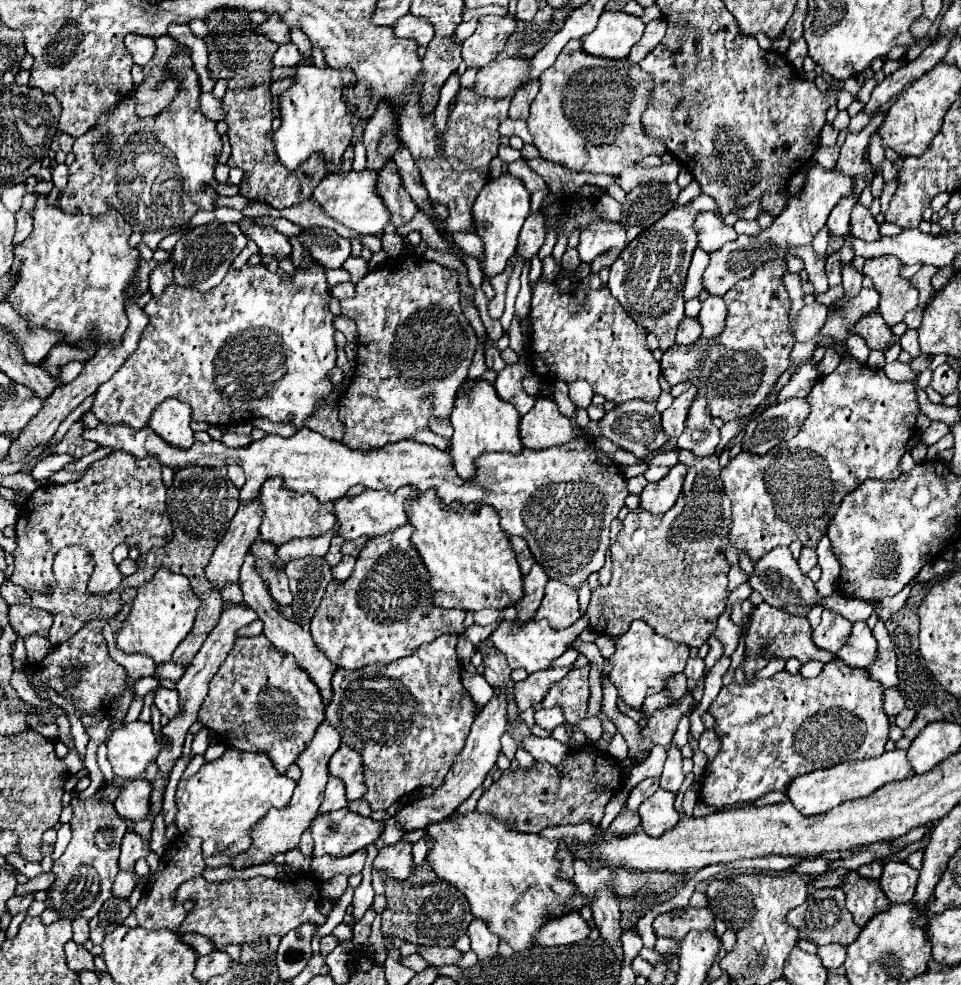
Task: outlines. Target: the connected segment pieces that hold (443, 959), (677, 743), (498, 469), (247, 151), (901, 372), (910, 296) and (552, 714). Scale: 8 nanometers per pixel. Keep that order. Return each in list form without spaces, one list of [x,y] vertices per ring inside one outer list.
[[[420,947],[418,953],[430,963],[430,965],[456,965],[462,959],[462,951],[452,947]]]
[[[684,717],[684,721],[680,721],[680,725],[678,725],[678,733],[674,735],[674,739],[672,739],[672,745],[681,749],[688,743],[688,731],[690,731],[690,727],[688,727],[688,717]]]
[[[100,423],[94,429],[84,427],[82,437],[96,441],[98,445],[106,445],[110,449],[120,449],[120,451],[132,453],[134,457],[146,457],[150,453],[162,465],[168,465],[172,469],[182,469],[182,467],[190,467],[190,465],[202,465],[202,467],[240,465],[246,473],[246,485],[240,489],[242,501],[254,499],[256,493],[260,491],[260,485],[268,477],[282,477],[286,489],[294,489],[300,493],[310,491],[318,497],[318,501],[324,501],[324,503],[344,497],[348,487],[352,487],[356,483],[362,483],[364,487],[370,487],[370,489],[390,489],[390,493],[394,493],[402,485],[416,485],[420,491],[436,489],[438,497],[444,503],[452,503],[452,501],[480,503],[482,501],[486,505],[492,505],[498,511],[498,515],[502,519],[502,529],[508,535],[520,535],[526,539],[536,563],[544,565],[550,579],[560,579],[566,585],[572,585],[574,589],[578,589],[580,583],[584,579],[588,579],[588,575],[592,571],[602,569],[606,551],[610,547],[610,535],[608,535],[610,523],[612,523],[612,519],[618,517],[620,509],[624,507],[624,499],[628,495],[626,477],[622,475],[622,469],[616,467],[616,463],[610,457],[600,453],[594,447],[594,443],[588,441],[586,437],[580,437],[576,441],[570,441],[560,447],[550,447],[550,449],[522,449],[518,455],[514,455],[514,453],[482,453],[474,461],[476,473],[472,479],[458,477],[454,465],[446,459],[446,451],[440,451],[426,443],[418,443],[414,439],[402,439],[402,441],[388,443],[384,447],[370,449],[370,451],[354,451],[354,449],[346,447],[344,443],[328,439],[306,427],[298,429],[292,437],[266,435],[264,439],[252,441],[250,445],[238,447],[238,449],[226,447],[222,441],[214,441],[214,439],[208,443],[194,441],[194,445],[190,449],[180,449],[180,447],[166,443],[160,435],[154,433],[154,429],[150,425],[144,425],[142,429],[132,429],[126,423],[116,423],[116,425]]]
[[[224,11],[222,21],[208,21],[210,25],[210,37],[208,51],[210,51],[210,73],[212,79],[226,79],[230,91],[238,93],[226,93],[222,99],[224,105],[224,121],[228,125],[228,139],[232,145],[232,155],[228,159],[228,165],[242,167],[246,171],[246,179],[242,181],[240,193],[248,199],[262,199],[274,209],[292,207],[296,203],[302,203],[310,199],[312,189],[324,179],[326,169],[320,165],[320,157],[310,157],[304,165],[300,165],[300,173],[288,173],[276,157],[274,145],[272,145],[272,93],[270,93],[270,81],[272,81],[272,57],[278,43],[270,41],[266,35],[258,35],[248,27],[246,13],[232,13]]]
[[[900,361],[886,363],[884,373],[886,373],[892,381],[896,381],[896,377],[910,377],[910,379],[914,379],[914,381],[916,381],[916,373],[914,373],[908,365],[904,365],[904,363],[900,363]]]
[[[884,255],[868,259],[864,265],[864,275],[874,281],[874,287],[880,291],[880,315],[886,325],[896,325],[904,319],[908,311],[918,305],[918,289],[910,279],[900,277],[902,263],[894,255]]]
[[[538,709],[536,711],[536,725],[540,725],[542,729],[552,731],[554,727],[564,723],[564,715],[560,713],[560,709]]]

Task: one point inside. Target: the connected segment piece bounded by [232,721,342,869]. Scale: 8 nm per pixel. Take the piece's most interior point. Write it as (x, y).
(280, 831)

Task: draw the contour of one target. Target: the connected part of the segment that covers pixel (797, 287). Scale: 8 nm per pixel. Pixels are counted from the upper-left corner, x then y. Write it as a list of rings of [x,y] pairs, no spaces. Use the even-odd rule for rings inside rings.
[[[787,272],[784,274],[783,283],[791,299],[791,309],[789,312],[789,325],[792,326],[797,313],[804,307],[804,292],[802,290],[802,280],[798,273]]]

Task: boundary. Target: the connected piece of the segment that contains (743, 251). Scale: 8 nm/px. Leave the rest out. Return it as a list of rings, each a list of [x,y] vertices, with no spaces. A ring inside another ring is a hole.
[[[814,165],[806,173],[806,181],[800,193],[788,197],[786,209],[778,213],[768,229],[762,229],[756,237],[740,235],[736,241],[726,243],[716,253],[710,253],[710,265],[704,271],[704,287],[712,295],[724,295],[738,281],[750,277],[760,265],[772,259],[790,257],[790,247],[810,245],[816,233],[826,225],[826,219],[840,197],[852,195],[852,177],[846,177],[836,171],[824,171],[820,165]]]

